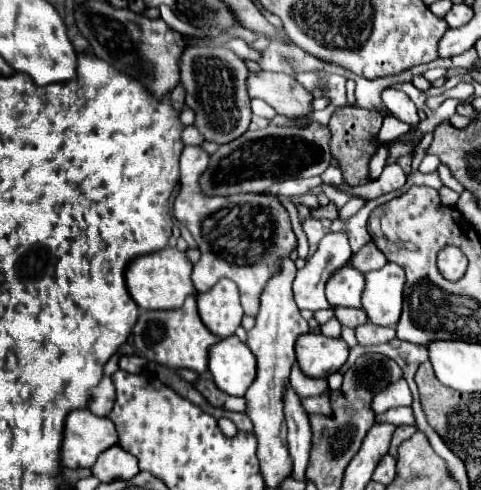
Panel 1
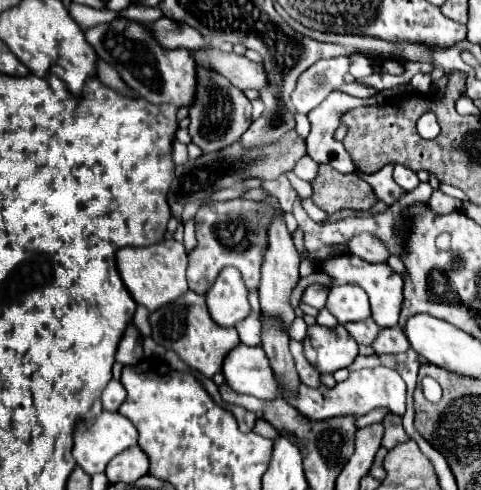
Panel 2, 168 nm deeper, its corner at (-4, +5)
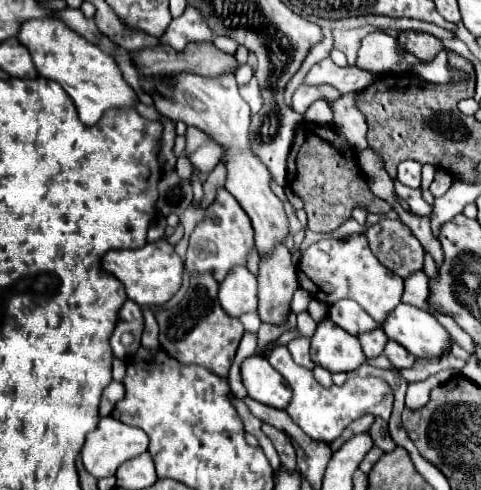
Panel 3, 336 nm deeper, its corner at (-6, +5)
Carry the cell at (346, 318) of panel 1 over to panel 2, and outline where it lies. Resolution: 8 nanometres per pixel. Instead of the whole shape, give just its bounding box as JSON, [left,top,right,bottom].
[345,318,379,346]

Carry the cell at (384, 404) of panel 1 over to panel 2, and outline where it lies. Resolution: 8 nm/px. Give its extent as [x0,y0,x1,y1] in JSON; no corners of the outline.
[283,368,405,420]

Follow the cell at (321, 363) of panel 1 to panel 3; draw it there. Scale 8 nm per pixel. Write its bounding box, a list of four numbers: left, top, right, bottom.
[311,320,365,372]

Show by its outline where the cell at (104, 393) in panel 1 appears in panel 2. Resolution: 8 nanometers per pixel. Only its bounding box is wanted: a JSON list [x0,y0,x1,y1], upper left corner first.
[101,380,125,410]

